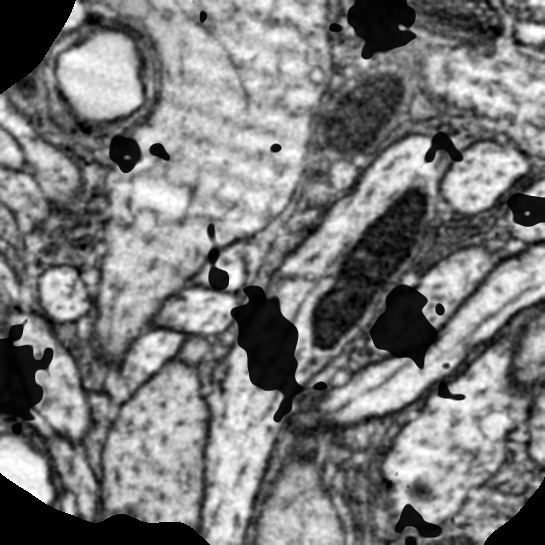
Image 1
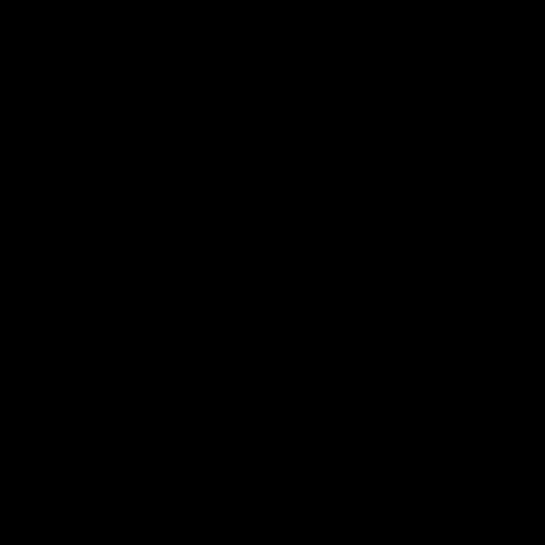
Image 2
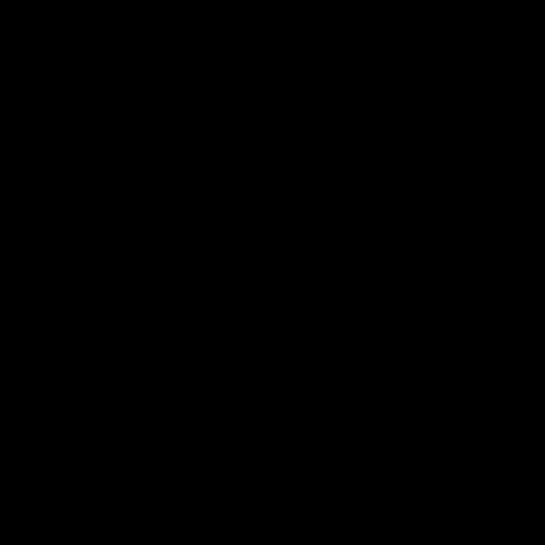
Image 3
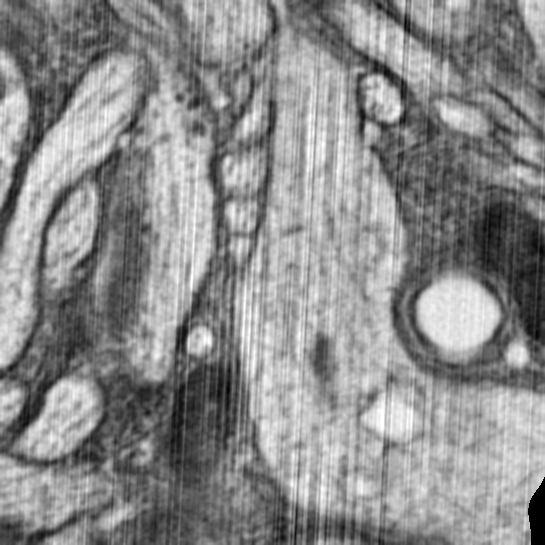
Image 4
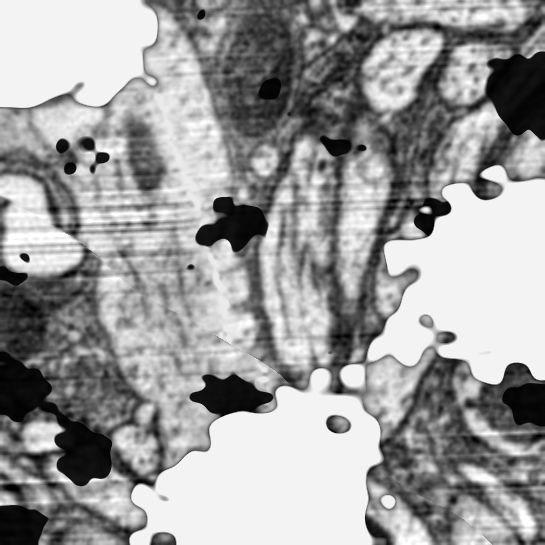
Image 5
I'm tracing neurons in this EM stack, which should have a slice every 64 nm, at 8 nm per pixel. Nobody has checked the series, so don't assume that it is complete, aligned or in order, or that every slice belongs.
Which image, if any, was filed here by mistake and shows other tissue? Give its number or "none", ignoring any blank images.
none

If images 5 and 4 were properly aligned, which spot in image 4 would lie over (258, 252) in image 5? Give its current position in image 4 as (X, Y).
(213, 251)

